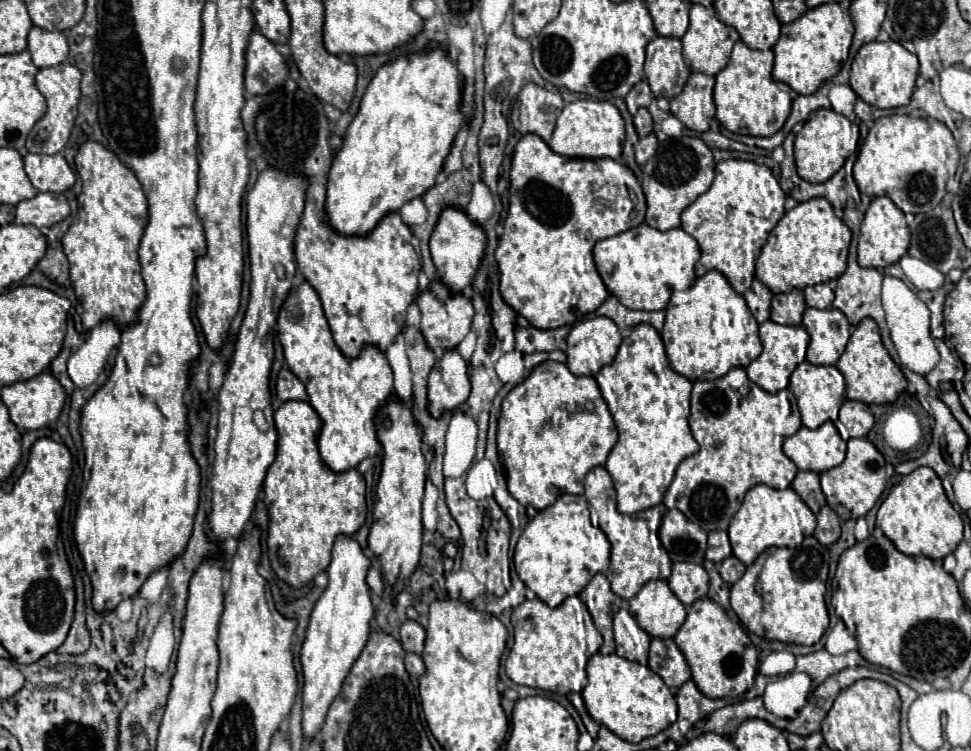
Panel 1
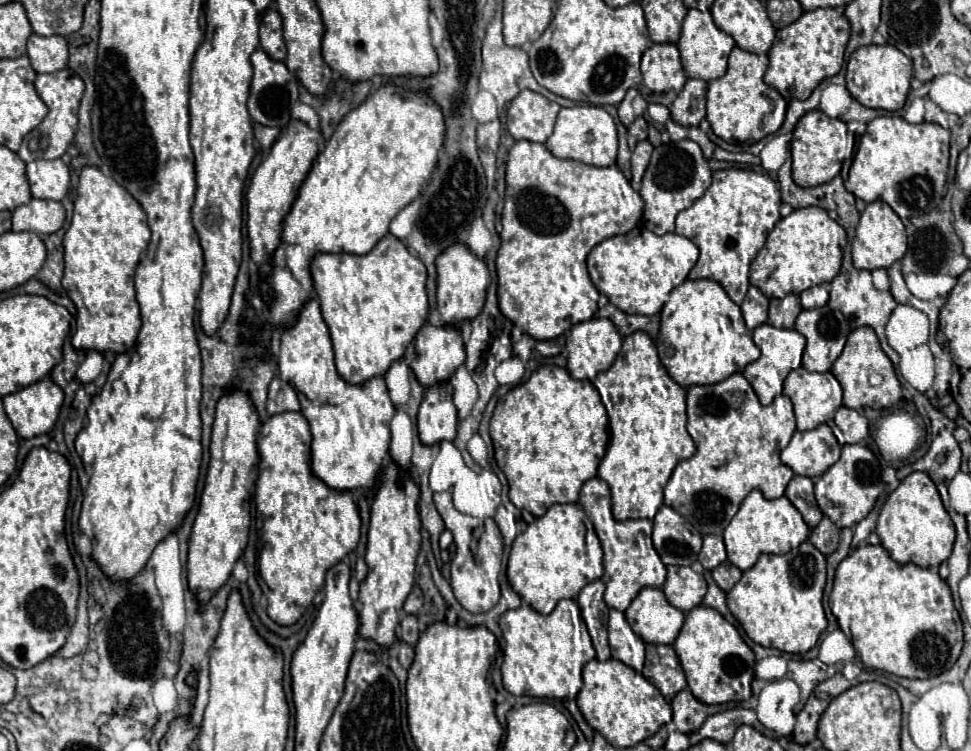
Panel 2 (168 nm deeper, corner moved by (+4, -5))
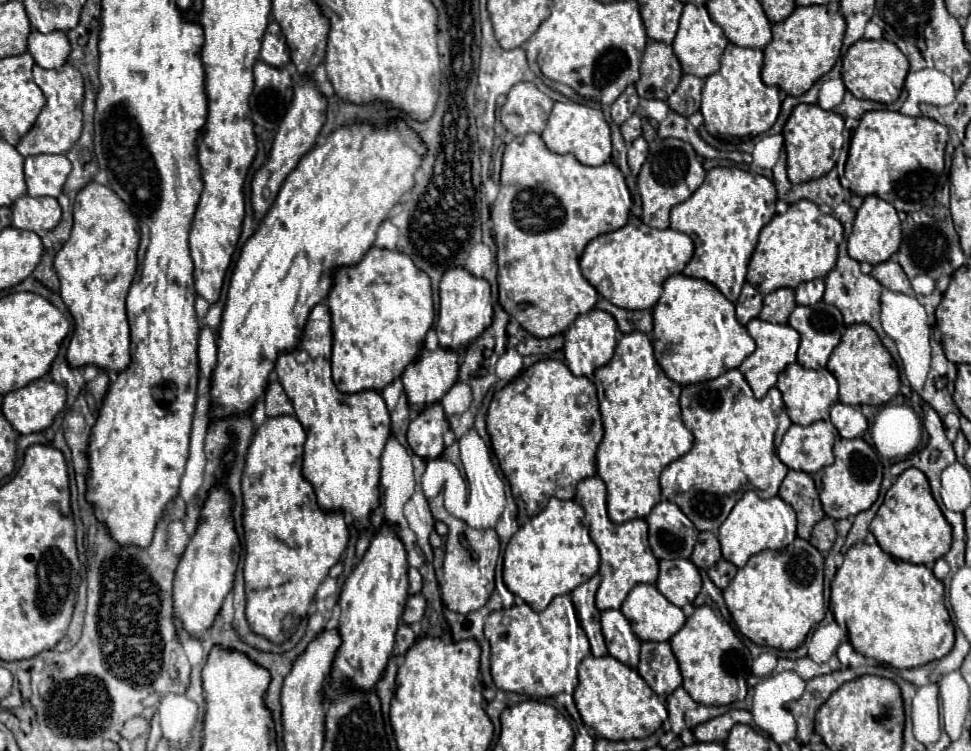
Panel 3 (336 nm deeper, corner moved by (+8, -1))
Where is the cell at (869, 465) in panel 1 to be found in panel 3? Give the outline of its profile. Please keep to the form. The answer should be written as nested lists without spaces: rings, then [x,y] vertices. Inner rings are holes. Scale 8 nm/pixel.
[[[838,439],[834,445],[834,463],[822,467],[812,477],[818,487],[818,495],[822,501],[822,509],[832,519],[848,519],[858,515],[860,511],[870,509],[870,505],[878,499],[880,483],[882,483],[882,465],[878,453],[864,439]]]

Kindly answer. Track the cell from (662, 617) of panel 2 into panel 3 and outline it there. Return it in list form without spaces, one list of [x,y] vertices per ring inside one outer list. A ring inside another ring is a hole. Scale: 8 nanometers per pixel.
[[[646,583],[628,593],[620,611],[630,619],[630,627],[634,627],[640,641],[670,641],[686,621],[680,607],[672,605],[656,585]]]

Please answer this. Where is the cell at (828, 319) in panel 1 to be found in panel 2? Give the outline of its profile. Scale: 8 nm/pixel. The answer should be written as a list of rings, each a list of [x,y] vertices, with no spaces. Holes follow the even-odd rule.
[[[828,305],[802,311],[794,329],[806,337],[802,367],[818,373],[830,371],[850,333],[848,319],[840,311],[832,311]]]

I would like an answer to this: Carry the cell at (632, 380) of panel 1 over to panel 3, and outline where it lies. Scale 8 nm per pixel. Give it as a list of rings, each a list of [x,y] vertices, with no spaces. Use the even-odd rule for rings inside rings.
[[[640,331],[622,335],[612,361],[594,373],[594,385],[598,389],[599,409],[604,423],[604,439],[596,451],[596,471],[606,483],[608,517],[614,523],[638,517],[644,519],[660,501],[662,469],[692,449],[692,433],[684,427],[680,415],[680,385],[664,375],[662,367],[654,359],[652,341]]]

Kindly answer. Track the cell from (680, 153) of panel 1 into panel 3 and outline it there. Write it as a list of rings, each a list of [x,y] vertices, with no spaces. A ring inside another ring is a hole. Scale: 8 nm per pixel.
[[[656,137],[650,143],[650,153],[646,157],[646,163],[640,169],[638,175],[638,191],[642,197],[642,221],[648,227],[666,229],[670,219],[670,209],[682,201],[686,201],[702,183],[704,183],[706,171],[702,167],[702,161],[698,159],[696,151],[690,143],[680,139],[660,139]]]

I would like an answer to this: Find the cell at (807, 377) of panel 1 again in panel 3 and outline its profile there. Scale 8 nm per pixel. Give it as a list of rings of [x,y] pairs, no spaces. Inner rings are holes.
[[[800,363],[788,365],[780,375],[776,387],[780,389],[784,397],[784,405],[788,411],[788,417],[792,423],[798,425],[810,425],[814,421],[828,421],[830,419],[830,407],[838,401],[838,381],[828,369],[806,369]]]

